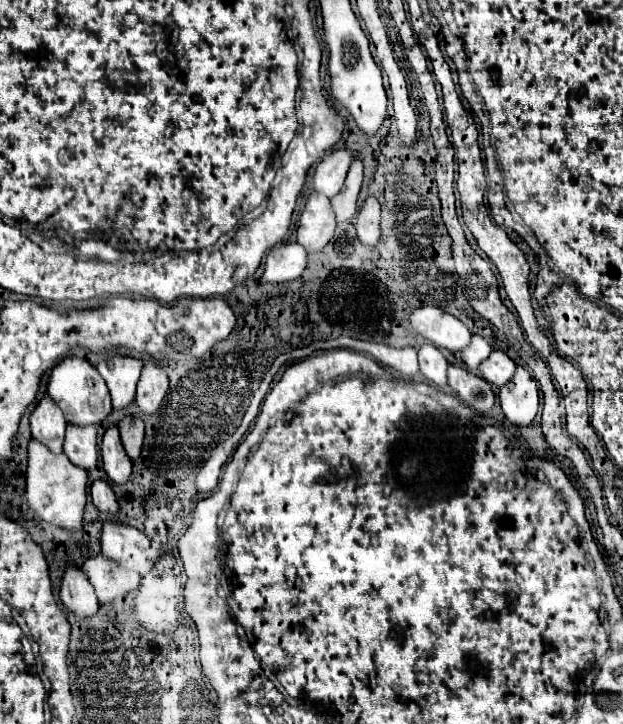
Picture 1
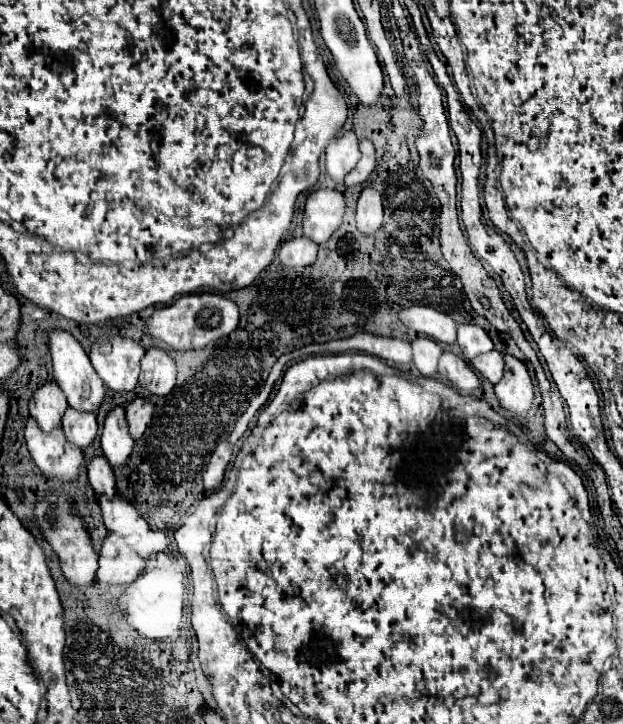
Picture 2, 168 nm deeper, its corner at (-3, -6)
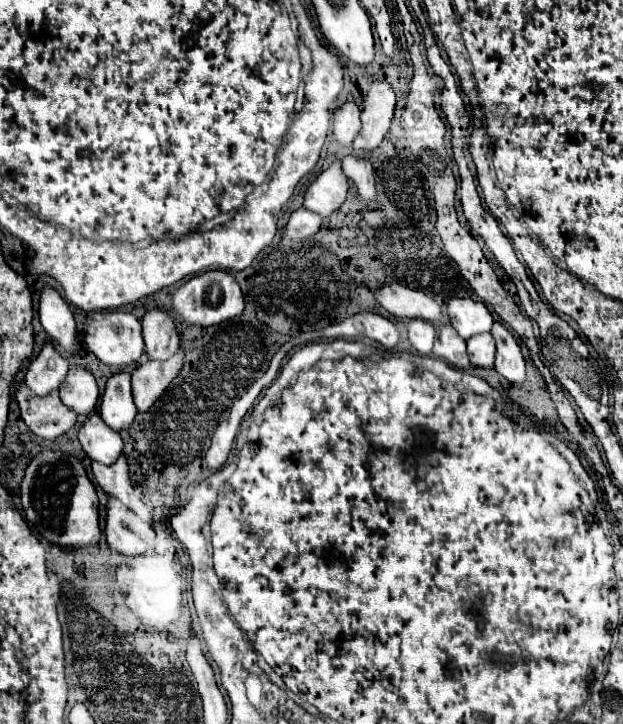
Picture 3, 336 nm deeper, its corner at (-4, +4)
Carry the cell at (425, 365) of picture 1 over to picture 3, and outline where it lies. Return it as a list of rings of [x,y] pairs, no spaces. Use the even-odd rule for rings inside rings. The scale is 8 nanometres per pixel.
[[[411,320],[409,322],[409,342],[413,344],[413,348],[421,356],[431,354],[435,336],[437,336],[437,330],[433,324],[425,324],[425,320]]]

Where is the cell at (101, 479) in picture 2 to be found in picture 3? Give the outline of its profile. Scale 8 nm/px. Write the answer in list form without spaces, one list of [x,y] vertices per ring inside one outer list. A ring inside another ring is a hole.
[[[97,412],[91,414],[79,428],[79,442],[91,460],[99,460],[107,466],[123,452],[121,436],[113,432]]]

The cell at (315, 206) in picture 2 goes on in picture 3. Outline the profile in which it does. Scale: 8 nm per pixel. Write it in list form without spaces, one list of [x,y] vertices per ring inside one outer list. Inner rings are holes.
[[[335,160],[327,170],[323,170],[311,182],[311,186],[307,188],[303,206],[321,214],[323,218],[327,218],[345,202],[347,190],[349,190],[347,176],[341,170],[341,162]]]

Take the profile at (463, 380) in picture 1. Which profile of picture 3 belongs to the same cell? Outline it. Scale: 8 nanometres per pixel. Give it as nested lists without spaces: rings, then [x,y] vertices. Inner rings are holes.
[[[441,326],[437,330],[437,344],[433,346],[433,354],[437,358],[447,360],[451,366],[459,370],[469,370],[471,362],[465,352],[465,340],[457,336],[457,330],[453,326]]]

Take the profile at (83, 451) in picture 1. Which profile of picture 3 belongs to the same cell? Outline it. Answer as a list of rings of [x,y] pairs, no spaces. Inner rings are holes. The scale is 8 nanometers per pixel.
[[[81,364],[69,368],[61,388],[59,388],[61,400],[65,406],[75,410],[77,414],[91,414],[95,410],[99,390],[95,376]]]

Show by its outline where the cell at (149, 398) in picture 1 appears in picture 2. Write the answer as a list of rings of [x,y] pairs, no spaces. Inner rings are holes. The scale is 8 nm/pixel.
[[[150,348],[142,358],[140,386],[152,398],[164,398],[176,384],[176,364],[160,348]]]

